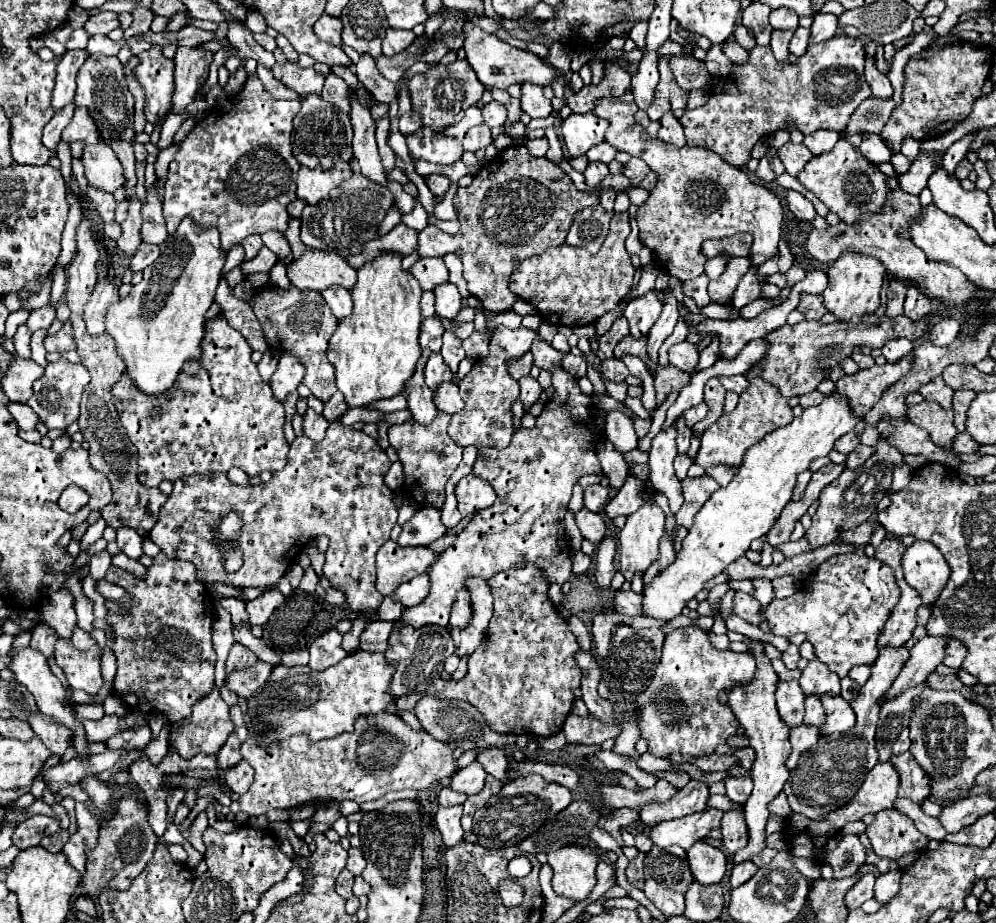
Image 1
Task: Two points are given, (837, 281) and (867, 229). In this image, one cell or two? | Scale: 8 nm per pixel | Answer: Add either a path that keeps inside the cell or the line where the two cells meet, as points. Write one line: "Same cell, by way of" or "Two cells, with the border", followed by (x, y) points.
Two cells, with the border (825, 267), (829, 263), (834, 263), (843, 253), (857, 252), (879, 260), (879, 263), (886, 267), (887, 272)

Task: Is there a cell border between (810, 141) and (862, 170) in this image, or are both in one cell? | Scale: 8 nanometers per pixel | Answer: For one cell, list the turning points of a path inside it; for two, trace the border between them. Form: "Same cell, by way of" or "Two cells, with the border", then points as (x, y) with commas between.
Two cells, with the border (813, 157), (820, 156), (820, 154), (825, 154), (826, 152), (831, 152), (834, 149), (834, 146), (837, 143), (839, 143), (840, 138), (842, 136)

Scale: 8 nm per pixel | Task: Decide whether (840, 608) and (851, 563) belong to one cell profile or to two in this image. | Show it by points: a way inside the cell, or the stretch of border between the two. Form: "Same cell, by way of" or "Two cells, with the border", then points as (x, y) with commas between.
Same cell, by way of (853, 587), (844, 577)

